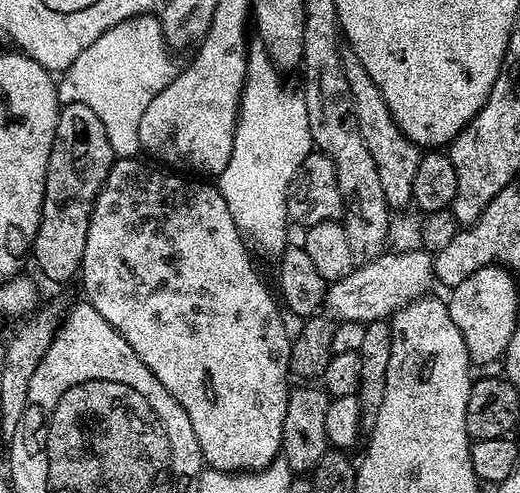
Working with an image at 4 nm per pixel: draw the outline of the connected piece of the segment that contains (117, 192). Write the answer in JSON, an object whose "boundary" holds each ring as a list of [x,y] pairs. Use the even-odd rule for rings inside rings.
{"boundary":[[[137,157],[118,158],[108,172],[98,199],[94,202],[88,224],[88,244],[84,244],[84,260],[80,271],[82,290],[86,293],[83,294],[85,301],[89,302],[90,307],[96,312],[100,312],[100,316],[104,316],[104,320],[108,320],[112,328],[118,330],[119,336],[128,340],[132,352],[136,352],[136,356],[144,360],[152,376],[156,376],[156,380],[164,384],[164,388],[177,400],[180,408],[188,412],[188,420],[192,420],[192,432],[196,432],[202,461],[209,469],[223,470],[226,474],[261,472],[271,466],[282,453],[282,425],[286,415],[288,393],[286,378],[288,379],[291,331],[286,331],[286,326],[282,323],[283,311],[279,303],[275,299],[275,303],[270,299],[261,276],[254,271],[253,264],[249,262],[250,254],[246,251],[247,243],[244,241],[244,235],[232,220],[232,212],[228,212],[228,204],[218,191],[217,185],[210,183],[209,186],[206,183],[209,181],[191,180],[178,172],[161,174],[158,170],[149,170],[144,163],[138,161]]]}

